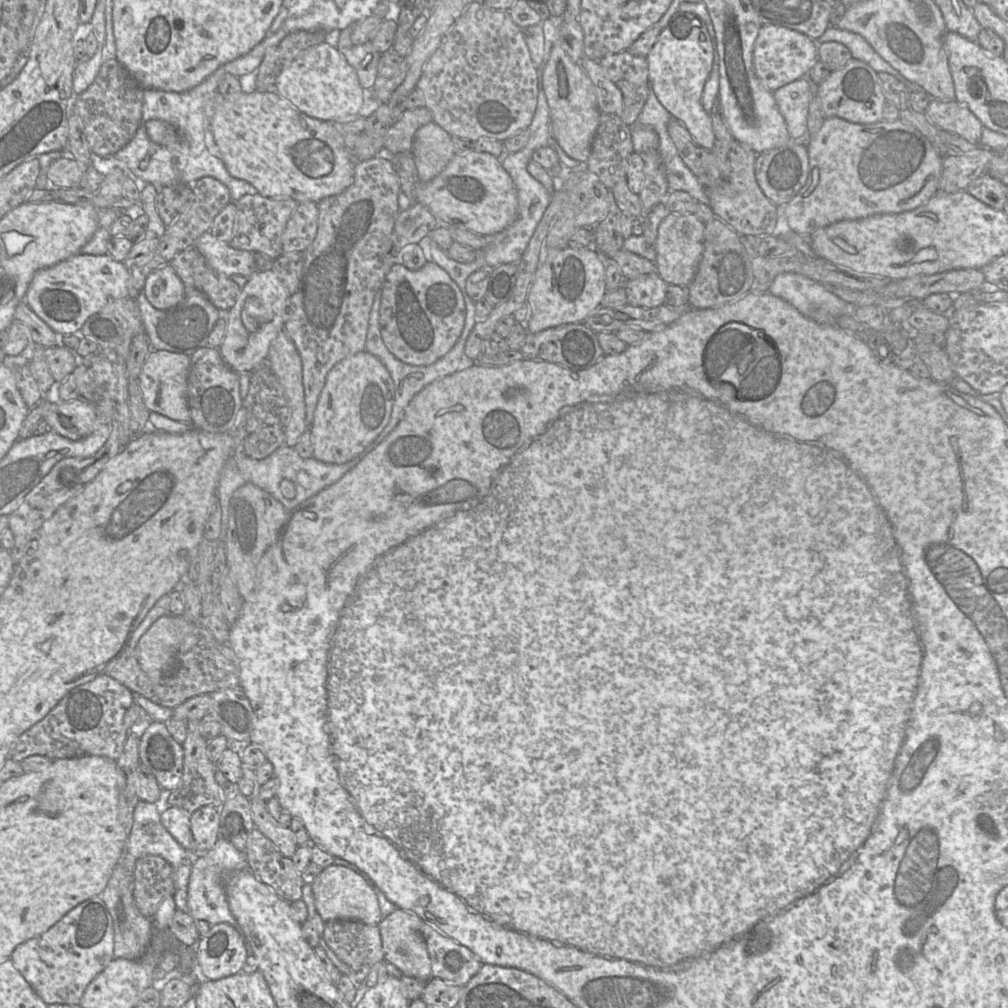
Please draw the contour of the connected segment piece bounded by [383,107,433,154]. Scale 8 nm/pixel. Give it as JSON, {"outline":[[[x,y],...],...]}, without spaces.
{"outline":[[[426,107],[405,110],[387,131],[383,147],[391,154],[411,153],[415,133],[430,122],[433,122],[433,115]]]}

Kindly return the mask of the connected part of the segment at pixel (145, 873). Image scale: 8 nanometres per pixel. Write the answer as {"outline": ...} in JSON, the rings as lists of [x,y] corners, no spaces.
{"outline":[[[146,855],[134,867],[133,897],[141,914],[153,919],[158,906],[175,892],[173,867],[162,857]]]}

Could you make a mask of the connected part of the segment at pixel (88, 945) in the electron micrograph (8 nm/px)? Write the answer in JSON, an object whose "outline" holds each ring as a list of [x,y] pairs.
{"outline":[[[95,896],[71,909],[43,934],[19,944],[12,952],[10,960],[47,1005],[79,1005],[89,983],[114,959],[113,950],[113,920],[104,902]]]}

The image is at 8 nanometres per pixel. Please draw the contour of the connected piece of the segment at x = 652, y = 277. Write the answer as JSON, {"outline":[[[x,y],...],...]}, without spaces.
{"outline":[[[650,273],[635,279],[627,279],[620,287],[625,288],[628,304],[657,307],[665,303],[668,284],[658,273]]]}

